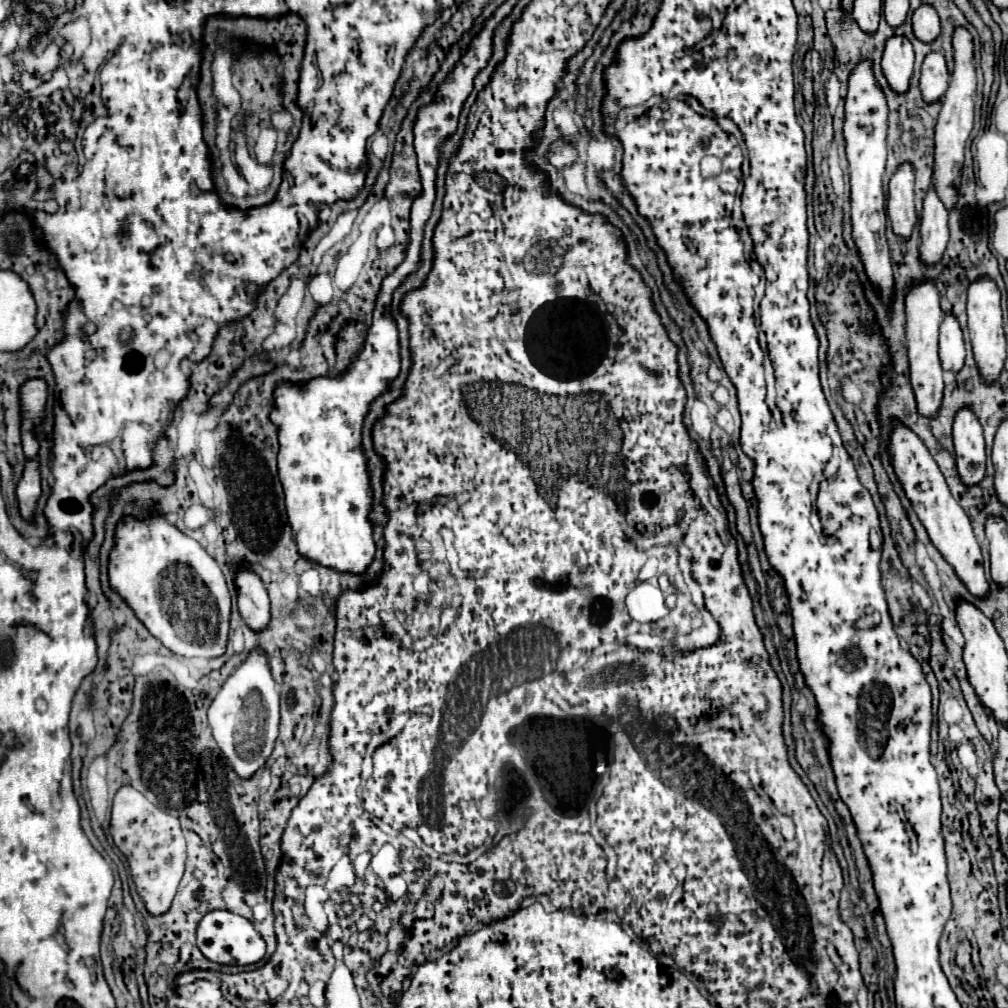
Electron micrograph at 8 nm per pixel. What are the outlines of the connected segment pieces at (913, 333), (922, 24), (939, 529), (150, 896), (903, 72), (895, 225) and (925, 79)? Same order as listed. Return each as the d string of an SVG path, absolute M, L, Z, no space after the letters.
M918 283L906 295L906 339L908 339L908 361L910 361L910 385L916 395L918 413L924 417L934 417L940 411L944 397L944 371L938 359L938 327L944 319L940 311L940 293L934 283Z
M928 5L916 9L912 15L912 31L922 43L932 43L940 35L938 13Z
M898 423L892 427L890 437L888 437L888 455L890 455L890 463L894 467L896 477L902 483L902 489L912 503L912 509L916 511L918 519L922 521L922 525L926 527L926 531L930 535L932 545L956 569L958 577L964 581L964 585L970 589L972 595L976 595L976 597L988 595L988 581L986 581L984 567L982 567L982 553L980 553L980 545L974 537L970 519L964 513L964 509L956 503L956 499L950 495L950 489L946 485L936 461L932 459L930 451L922 443L922 439L912 429Z
M126 785L116 793L112 801L110 833L116 847L128 857L132 879L136 883L138 895L146 903L146 909L152 915L168 911L182 879L186 861L186 841L180 831L178 819L170 817L166 811L162 813L158 807L148 803L144 795Z
M906 37L888 39L882 57L882 73L894 93L902 95L908 91L912 69L914 69L914 49L910 41Z
M910 163L900 165L896 175L890 179L886 213L894 233L902 239L910 239L912 227L918 221L914 211L914 171Z
M930 53L922 63L922 75L920 75L922 99L926 103L940 101L948 89L948 83L950 83L950 75L944 57L940 53Z

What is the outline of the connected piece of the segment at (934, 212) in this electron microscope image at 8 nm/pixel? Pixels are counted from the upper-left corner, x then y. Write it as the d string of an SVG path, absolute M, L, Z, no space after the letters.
M930 189L920 215L920 259L924 265L934 265L942 259L948 243L948 211L936 193Z

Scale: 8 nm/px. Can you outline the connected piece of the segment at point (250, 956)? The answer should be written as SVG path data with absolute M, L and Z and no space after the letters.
M210 911L198 923L198 949L202 955L214 963L222 965L252 965L258 963L266 953L266 943L262 941L256 927L242 915L230 911Z

